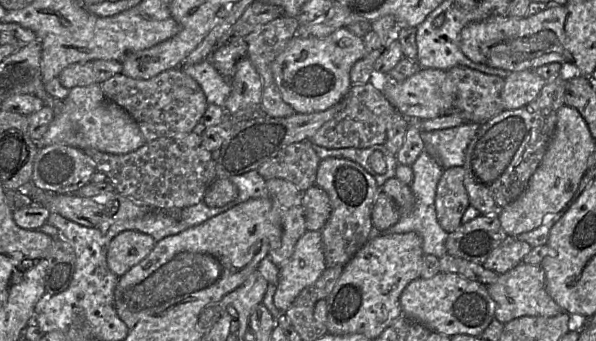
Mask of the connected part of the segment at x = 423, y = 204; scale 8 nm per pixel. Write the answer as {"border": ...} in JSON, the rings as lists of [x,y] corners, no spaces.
{"border":[[[424,150],[420,153],[416,161],[410,167],[413,171],[413,181],[409,186],[415,197],[415,204],[413,209],[409,214],[402,214],[398,222],[386,230],[379,230],[373,226],[369,233],[369,239],[381,235],[407,233],[413,231],[420,234],[420,236],[422,237],[422,247],[424,254],[430,254],[440,258],[447,254],[445,242],[449,235],[440,226],[437,220],[435,209],[437,184],[444,169]]]}

